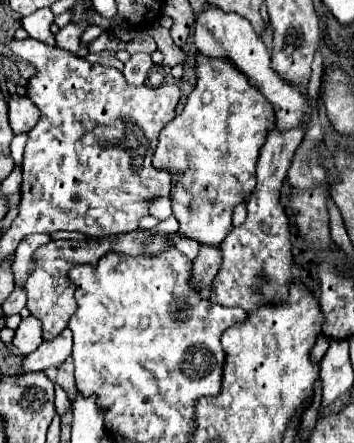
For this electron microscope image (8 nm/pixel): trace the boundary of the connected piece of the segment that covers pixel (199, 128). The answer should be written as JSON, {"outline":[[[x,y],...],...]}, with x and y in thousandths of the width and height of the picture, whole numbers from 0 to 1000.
{"outline":[[[559,122],[559,190],[537,212],[520,253],[503,257],[452,302],[452,325],[435,343],[441,384],[475,384],[486,397],[486,474],[508,501],[508,524],[525,537],[554,537],[565,551],[621,555],[627,537],[655,519],[655,474],[667,460],[695,456],[695,447],[718,433],[723,402],[723,366],[740,325],[751,321],[757,298],[768,293],[780,266],[768,235],[701,190],[701,176],[650,149],[644,135],[627,131],[582,131]]]}

